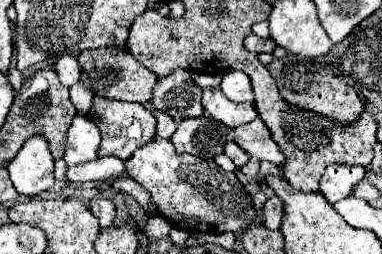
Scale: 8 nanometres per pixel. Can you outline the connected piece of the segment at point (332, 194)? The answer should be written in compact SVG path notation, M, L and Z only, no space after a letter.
M328 166L328 170L320 178L320 192L326 196L330 204L336 204L342 198L348 198L354 186L366 176L362 166Z

